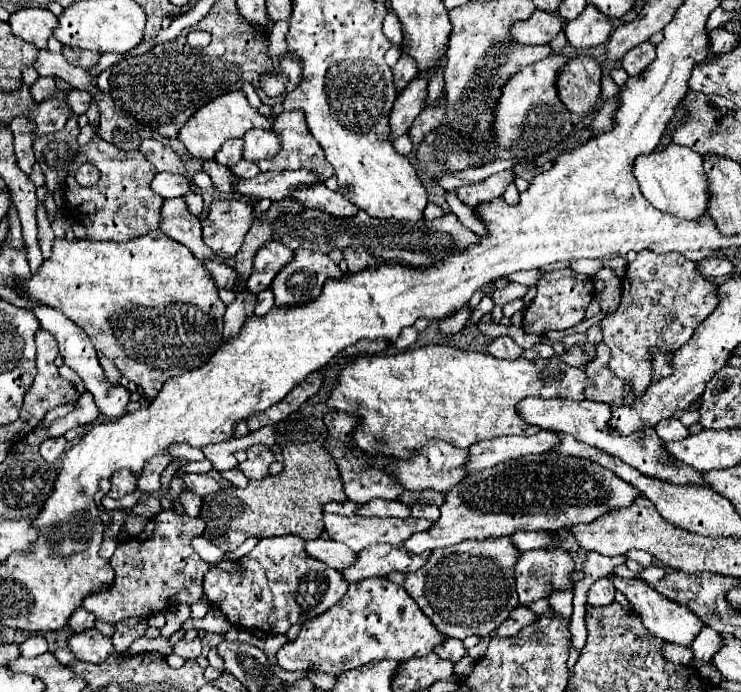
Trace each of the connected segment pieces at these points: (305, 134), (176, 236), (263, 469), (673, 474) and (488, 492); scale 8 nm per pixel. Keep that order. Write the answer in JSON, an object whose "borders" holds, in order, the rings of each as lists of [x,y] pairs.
{"borders":[[[[299,109],[285,111],[275,117],[275,133],[283,139],[279,157],[269,161],[259,161],[261,171],[285,171],[285,169],[305,169],[319,175],[323,181],[333,175],[331,163],[327,163],[323,149],[315,143],[315,137],[309,135],[305,113]]],[[[183,197],[165,199],[161,205],[159,231],[173,241],[185,245],[197,259],[215,259],[213,251],[205,247],[201,239],[201,221],[199,217],[187,211]]],[[[255,445],[247,449],[247,461],[239,463],[237,467],[249,477],[249,479],[263,479],[269,471],[269,465],[273,463],[273,455],[265,445]]],[[[527,397],[521,403],[517,403],[517,413],[519,417],[529,423],[529,425],[537,425],[539,429],[549,429],[549,431],[563,431],[573,435],[577,441],[587,443],[591,447],[597,447],[609,455],[619,457],[623,463],[643,471],[645,475],[659,475],[661,479],[671,479],[671,483],[683,483],[683,479],[691,479],[691,483],[705,483],[699,471],[691,471],[687,469],[683,463],[679,463],[677,459],[671,459],[671,455],[667,455],[663,441],[655,435],[655,431],[649,431],[649,439],[641,441],[637,439],[639,435],[629,435],[629,437],[621,437],[615,435],[615,431],[609,429],[609,415],[611,415],[611,407],[607,403],[597,403],[597,401],[573,401],[573,399],[539,399],[539,397]]],[[[525,455],[499,463],[491,469],[471,473],[445,493],[445,503],[439,507],[441,517],[427,531],[411,535],[403,547],[409,553],[421,555],[461,543],[463,539],[485,539],[511,535],[513,531],[557,531],[577,523],[591,523],[599,515],[627,507],[641,493],[629,483],[623,483],[611,471],[565,455]]]]}

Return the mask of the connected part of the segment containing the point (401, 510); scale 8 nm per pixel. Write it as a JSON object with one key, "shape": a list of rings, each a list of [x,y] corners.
{"shape":[[[371,499],[369,503],[363,503],[357,509],[357,515],[365,515],[365,517],[409,517],[411,509],[409,505],[401,503],[401,501],[387,501],[387,499]]]}

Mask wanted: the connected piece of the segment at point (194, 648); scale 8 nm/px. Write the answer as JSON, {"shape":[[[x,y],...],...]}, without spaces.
{"shape":[[[199,637],[195,641],[188,642],[182,639],[173,647],[173,653],[183,657],[184,659],[195,659],[202,651],[202,644]]]}

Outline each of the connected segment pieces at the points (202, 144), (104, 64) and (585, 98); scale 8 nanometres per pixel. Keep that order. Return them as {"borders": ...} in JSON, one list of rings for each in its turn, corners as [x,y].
{"borders":[[[[229,91],[225,95],[219,95],[217,99],[205,103],[203,107],[199,107],[189,119],[187,123],[179,129],[179,141],[187,147],[187,151],[193,157],[199,159],[213,159],[215,153],[219,151],[219,147],[231,139],[231,137],[243,137],[249,129],[253,127],[261,127],[261,129],[269,129],[271,127],[271,119],[267,119],[265,115],[261,115],[257,109],[253,109],[245,97],[243,91]]],[[[102,53],[98,60],[98,64],[89,69],[89,75],[97,79],[97,77],[99,77],[99,75],[107,69],[107,67],[111,67],[111,65],[113,65],[117,59],[121,59],[121,57],[125,57],[125,55],[119,55],[116,53]]],[[[591,55],[567,57],[567,63],[561,67],[561,71],[557,75],[557,93],[559,93],[559,99],[563,101],[563,105],[571,113],[583,117],[583,115],[587,115],[587,111],[593,105],[597,105],[599,91],[601,91],[601,67],[599,67],[597,59]]]]}

